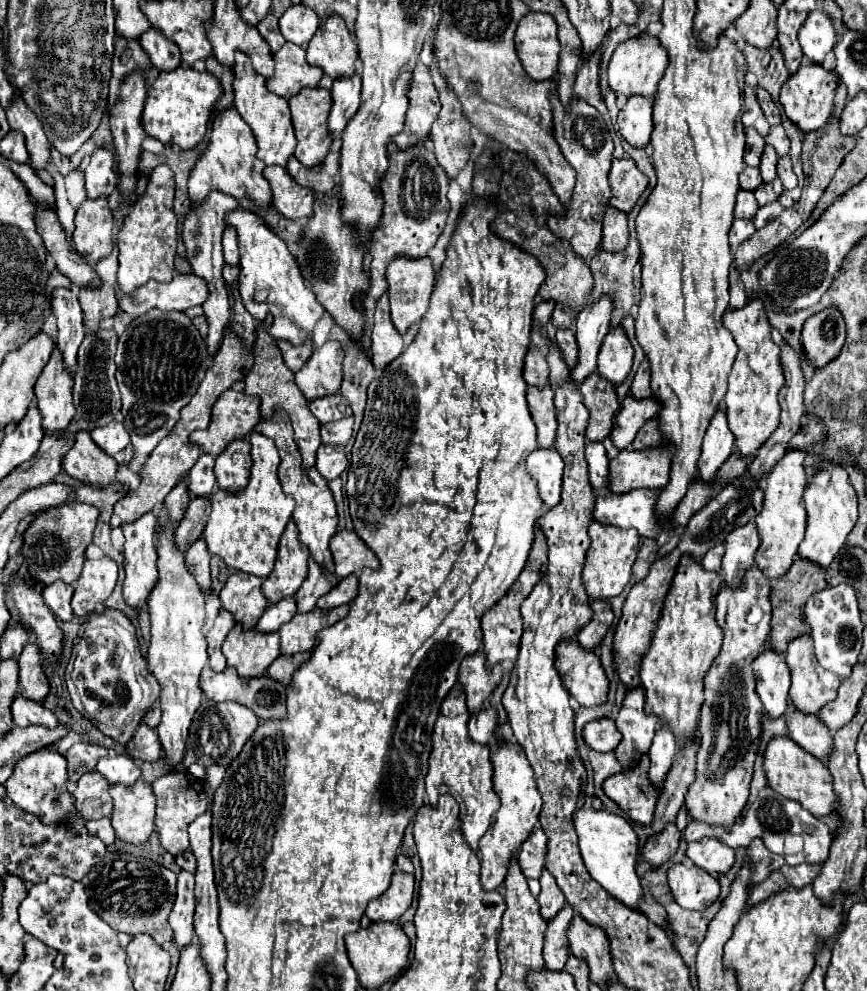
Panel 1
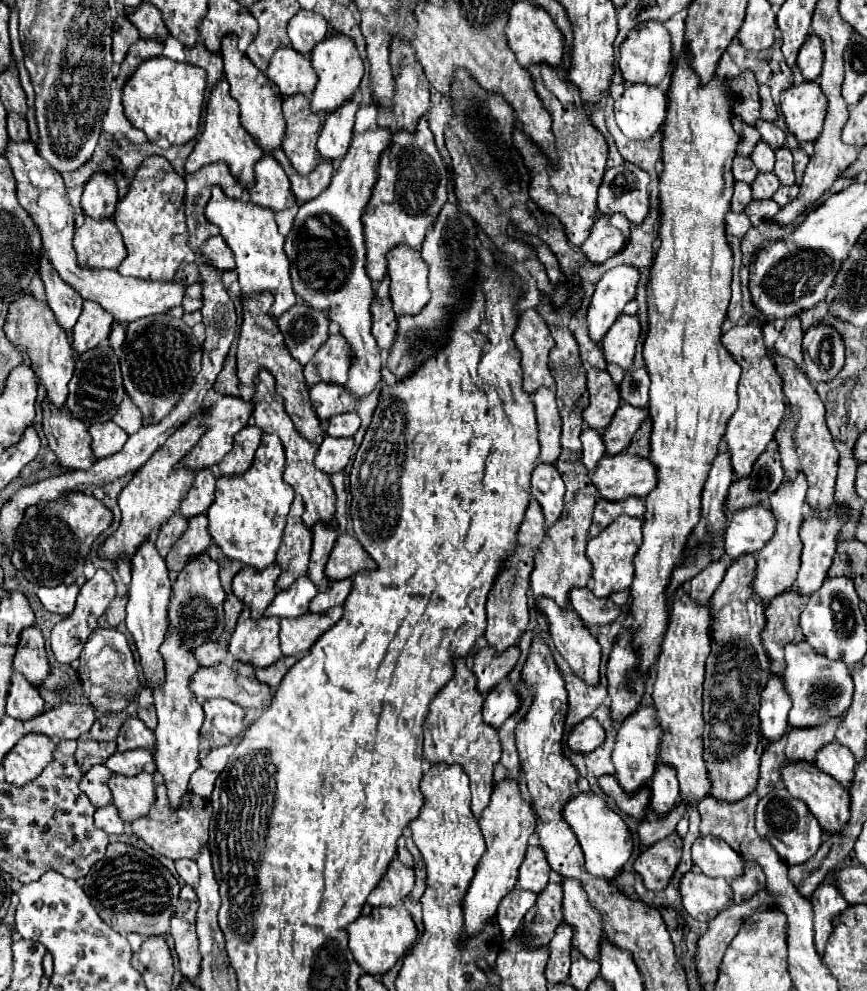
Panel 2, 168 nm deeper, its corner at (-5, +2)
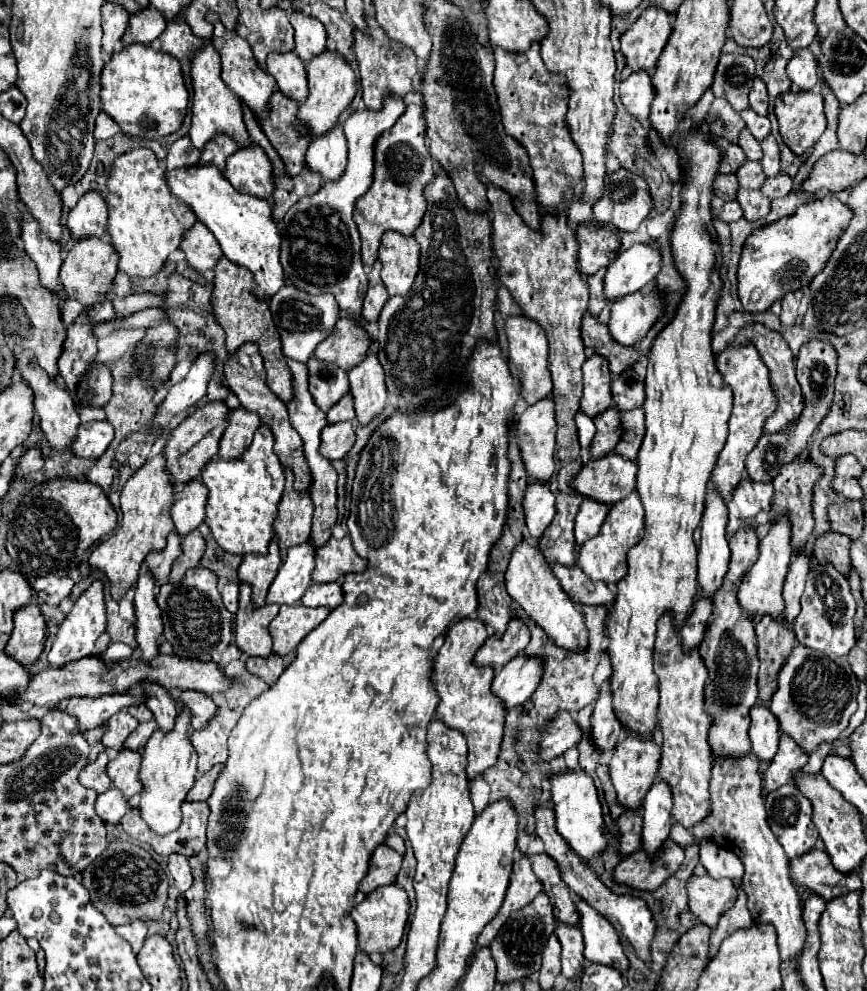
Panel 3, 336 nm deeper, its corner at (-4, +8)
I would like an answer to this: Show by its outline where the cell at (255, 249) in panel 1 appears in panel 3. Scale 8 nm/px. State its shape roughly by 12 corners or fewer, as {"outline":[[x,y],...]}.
{"outline":[[215,169],[167,171],[171,191],[247,267],[269,301],[283,285],[269,201]]}

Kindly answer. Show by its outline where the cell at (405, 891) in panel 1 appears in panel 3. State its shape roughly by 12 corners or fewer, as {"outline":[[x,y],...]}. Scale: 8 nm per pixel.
{"outline":[[379,845],[359,891],[395,883],[403,855]]}

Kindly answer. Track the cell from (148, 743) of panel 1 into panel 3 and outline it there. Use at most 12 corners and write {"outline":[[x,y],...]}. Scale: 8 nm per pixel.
{"outline":[[127,711],[109,719],[103,735],[107,747],[121,749],[139,721]]}

